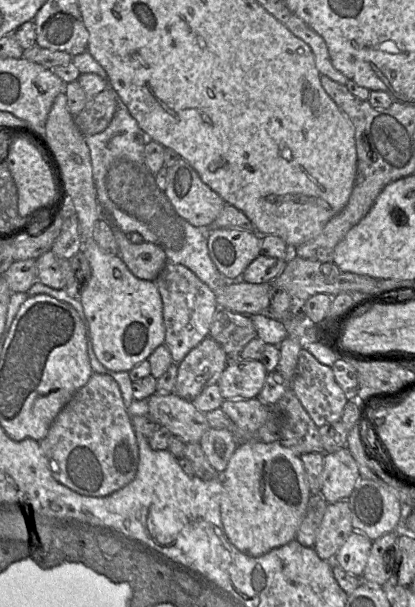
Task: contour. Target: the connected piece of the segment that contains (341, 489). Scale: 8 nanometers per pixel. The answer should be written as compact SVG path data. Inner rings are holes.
M346 447L324 454L320 494L327 503L347 500L359 478L357 462Z

